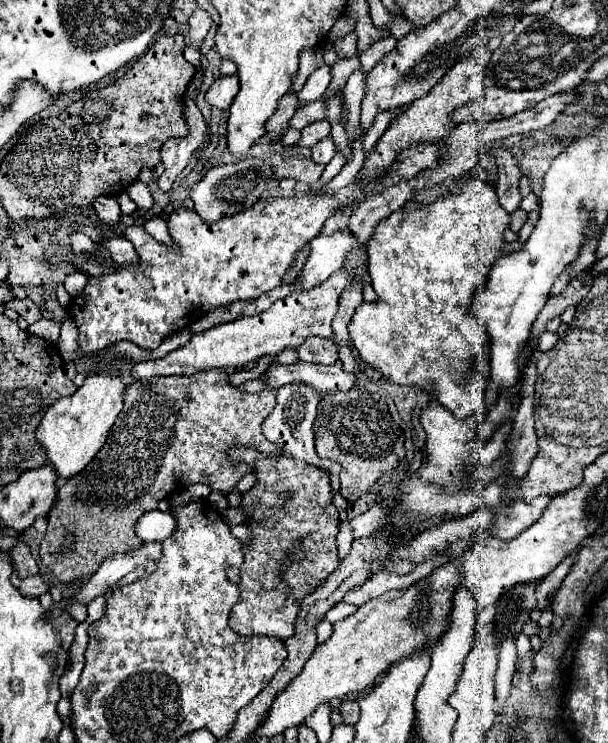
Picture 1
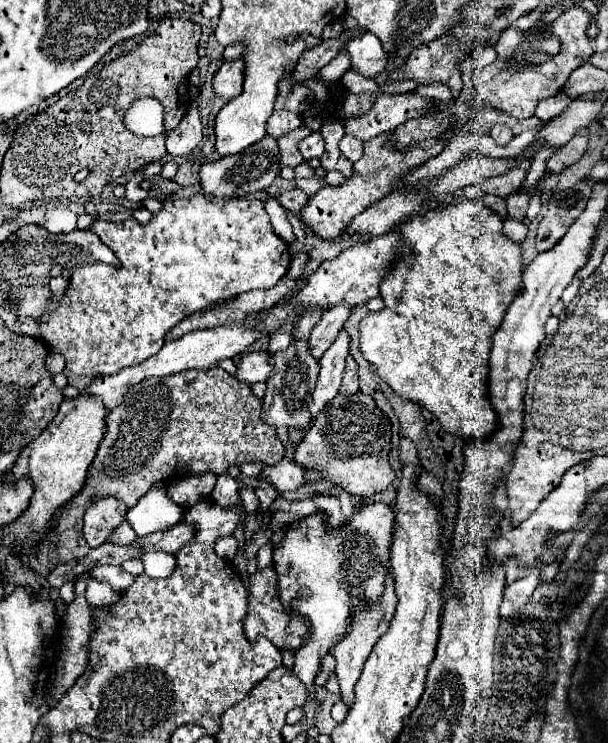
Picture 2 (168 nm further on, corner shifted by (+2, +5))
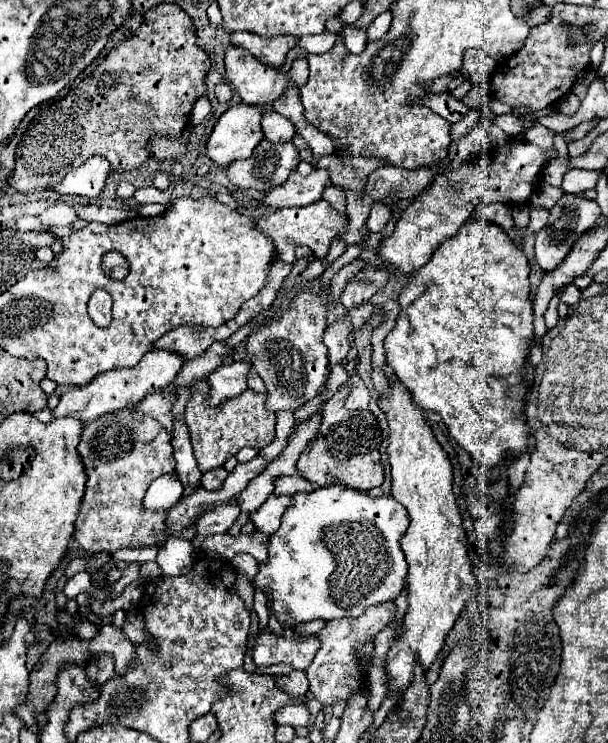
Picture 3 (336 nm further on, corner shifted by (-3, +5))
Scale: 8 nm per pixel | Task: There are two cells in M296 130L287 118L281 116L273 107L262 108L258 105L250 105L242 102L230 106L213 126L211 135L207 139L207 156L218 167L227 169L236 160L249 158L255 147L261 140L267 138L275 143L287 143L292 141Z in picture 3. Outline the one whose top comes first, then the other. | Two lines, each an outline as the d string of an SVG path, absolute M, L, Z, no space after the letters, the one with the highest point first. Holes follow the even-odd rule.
M242 102L230 106L213 126L211 135L207 139L207 156L213 160L218 167L227 169L236 160L249 158L255 147L264 140L263 129L261 129L261 118L264 108L258 105L250 105Z
M266 107L261 118L264 138L275 143L292 141L296 130L287 118L281 116L273 107Z

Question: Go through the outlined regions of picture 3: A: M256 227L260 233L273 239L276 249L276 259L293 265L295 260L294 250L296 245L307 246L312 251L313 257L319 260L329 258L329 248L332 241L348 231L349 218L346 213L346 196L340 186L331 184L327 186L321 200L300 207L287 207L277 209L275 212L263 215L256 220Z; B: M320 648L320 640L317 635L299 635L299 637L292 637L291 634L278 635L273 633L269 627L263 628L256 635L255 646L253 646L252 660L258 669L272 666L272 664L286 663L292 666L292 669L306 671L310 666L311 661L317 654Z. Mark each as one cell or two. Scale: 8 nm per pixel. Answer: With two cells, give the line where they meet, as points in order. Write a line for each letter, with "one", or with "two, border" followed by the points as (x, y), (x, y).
A: two, border (322, 198), (326, 199), (339, 211), (345, 213)
B: one

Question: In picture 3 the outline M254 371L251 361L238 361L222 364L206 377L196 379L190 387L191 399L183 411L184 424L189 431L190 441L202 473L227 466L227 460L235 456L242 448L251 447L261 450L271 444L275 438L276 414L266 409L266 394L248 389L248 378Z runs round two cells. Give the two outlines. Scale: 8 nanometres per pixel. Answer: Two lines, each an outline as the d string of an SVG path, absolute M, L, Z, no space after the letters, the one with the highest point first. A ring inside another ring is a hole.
M233 361L232 364L222 364L212 374L206 375L211 384L206 404L218 405L239 396L248 389L248 378L252 371L254 368L251 361Z
M206 377L196 379L190 387L191 399L183 411L184 424L189 431L190 441L202 473L227 466L227 460L242 448L261 450L275 438L276 414L266 409L266 394L247 389L239 396L227 399L218 405L206 404L211 384Z

